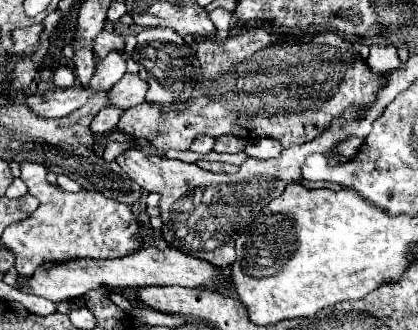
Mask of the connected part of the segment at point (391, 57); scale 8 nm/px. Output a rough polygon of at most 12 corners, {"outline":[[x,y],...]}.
{"outline":[[370,46],[368,70],[388,74],[402,62],[394,46]]}

